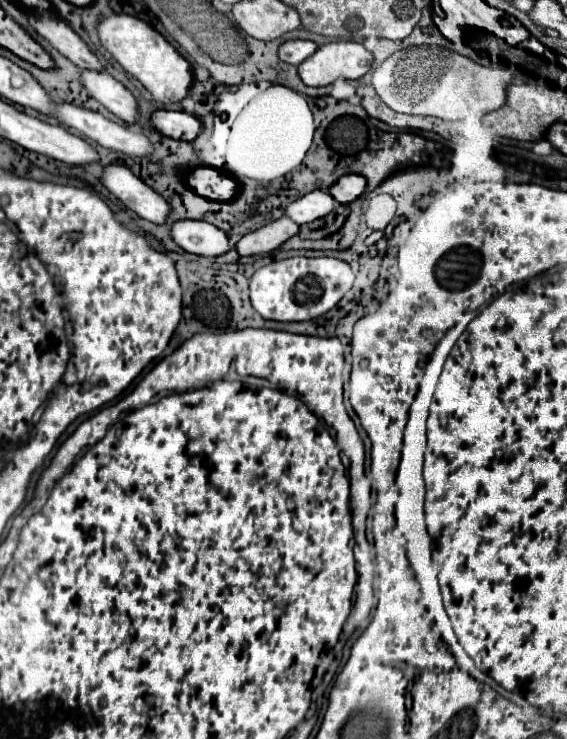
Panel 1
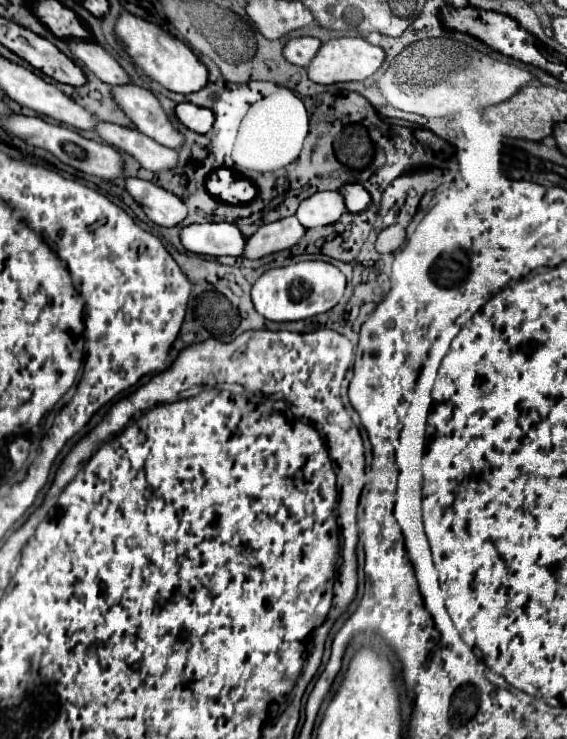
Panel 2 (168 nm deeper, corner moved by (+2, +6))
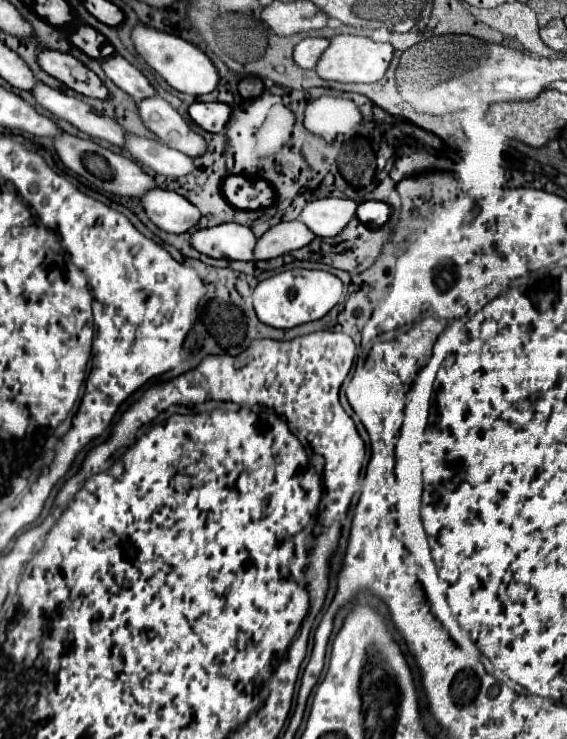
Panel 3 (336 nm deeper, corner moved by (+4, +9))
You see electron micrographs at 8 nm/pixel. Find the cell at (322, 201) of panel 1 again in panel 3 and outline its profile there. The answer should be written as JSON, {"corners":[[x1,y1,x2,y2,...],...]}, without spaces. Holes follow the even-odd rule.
{"corners":[[320,198,304,206,298,220,302,220,316,236,330,238,342,232,342,228,354,218,356,202,348,198]]}

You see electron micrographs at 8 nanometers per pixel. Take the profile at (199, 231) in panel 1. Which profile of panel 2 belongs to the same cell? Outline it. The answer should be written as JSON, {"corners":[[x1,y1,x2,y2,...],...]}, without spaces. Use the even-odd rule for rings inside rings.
{"corners":[[204,223,182,229,182,245,198,255,240,257,246,245,244,235,232,223]]}

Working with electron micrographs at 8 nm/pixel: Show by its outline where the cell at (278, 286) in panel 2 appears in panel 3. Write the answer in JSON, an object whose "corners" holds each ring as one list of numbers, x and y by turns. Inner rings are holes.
{"corners":[[292,268,258,282,258,286,254,288,254,310,260,322,268,326,292,328,322,318,338,304,340,296,342,296,342,282,338,276,324,270]]}

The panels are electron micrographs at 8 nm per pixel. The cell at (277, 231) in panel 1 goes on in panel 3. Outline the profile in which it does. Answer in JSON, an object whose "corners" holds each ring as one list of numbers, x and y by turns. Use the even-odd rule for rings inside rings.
{"corners":[[300,220,280,222,258,238,258,242,254,246,254,260,270,260,270,258,282,256,286,252,298,250,298,248,310,244,312,238,314,238,314,234]]}

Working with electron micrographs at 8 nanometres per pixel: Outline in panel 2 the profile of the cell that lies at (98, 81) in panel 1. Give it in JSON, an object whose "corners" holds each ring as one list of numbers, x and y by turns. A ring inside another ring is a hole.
{"corners":[[122,85,112,87,112,95,118,107,130,117,138,131,162,143,164,147,170,149,182,147,184,143,182,133,176,131,156,95,152,95,148,89,142,89,138,85]]}

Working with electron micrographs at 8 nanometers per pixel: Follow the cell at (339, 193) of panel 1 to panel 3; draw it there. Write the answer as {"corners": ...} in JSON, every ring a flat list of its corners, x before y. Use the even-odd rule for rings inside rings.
{"corners":[[366,200,362,204,358,204,356,208,356,216,360,222,368,224,368,226,382,226,388,218,390,218,392,210,388,204,384,202,374,202,374,200]]}

